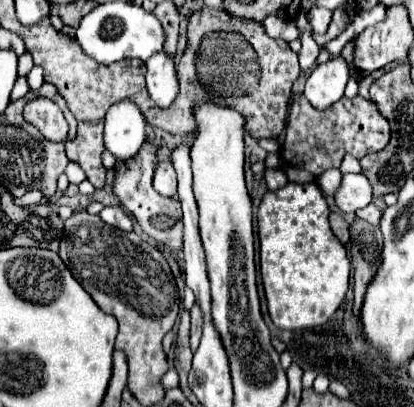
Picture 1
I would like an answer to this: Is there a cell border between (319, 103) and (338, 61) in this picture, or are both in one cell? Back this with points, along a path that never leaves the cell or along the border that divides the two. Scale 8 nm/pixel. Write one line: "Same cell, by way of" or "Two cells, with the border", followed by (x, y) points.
Same cell, by way of (323, 101), (336, 83)

